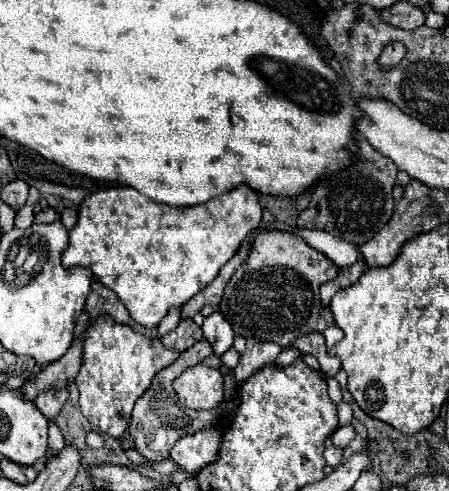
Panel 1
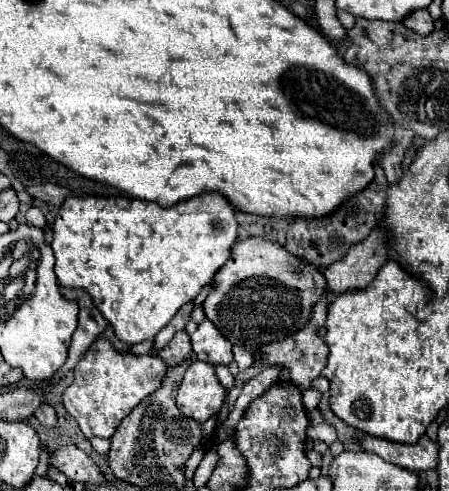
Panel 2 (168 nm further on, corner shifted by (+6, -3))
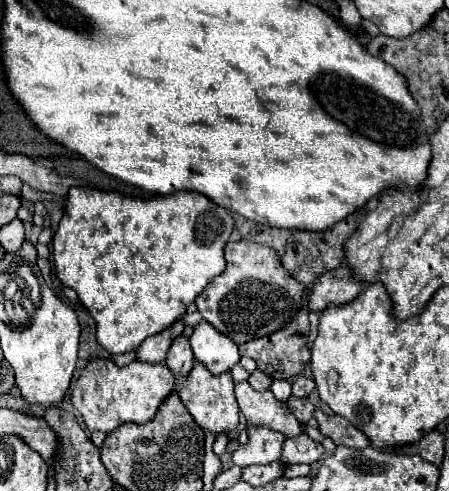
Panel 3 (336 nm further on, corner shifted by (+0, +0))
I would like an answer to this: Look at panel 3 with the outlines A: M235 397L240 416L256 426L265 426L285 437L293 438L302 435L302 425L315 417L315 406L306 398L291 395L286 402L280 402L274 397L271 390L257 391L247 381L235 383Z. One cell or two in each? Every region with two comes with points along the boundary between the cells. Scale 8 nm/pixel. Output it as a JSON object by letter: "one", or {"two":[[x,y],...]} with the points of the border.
{"A":{"two":[[285,402],[287,409],[302,424]]}}

